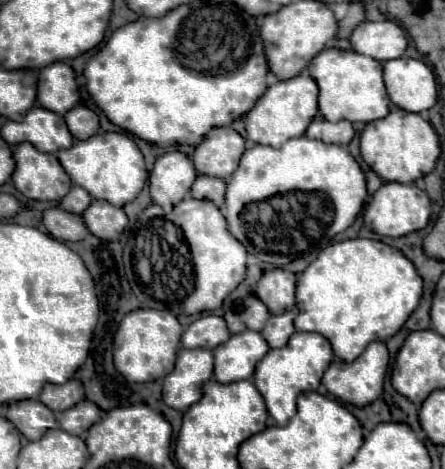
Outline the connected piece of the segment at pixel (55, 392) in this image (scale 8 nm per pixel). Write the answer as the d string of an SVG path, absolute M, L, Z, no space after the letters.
M75 378L61 384L61 386L47 384L47 386L43 386L43 392L41 392L41 402L55 412L57 410L67 410L67 408L75 406L77 402L81 402L83 398L85 398L85 388Z

